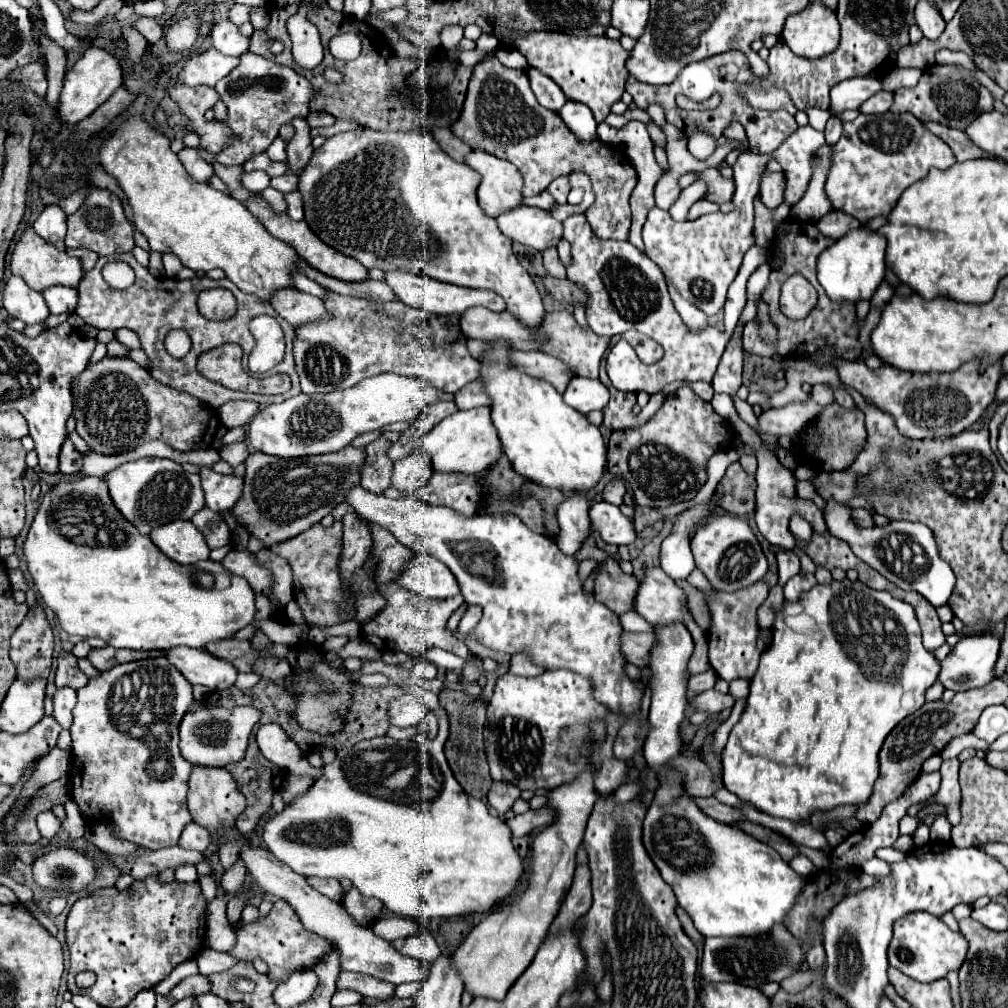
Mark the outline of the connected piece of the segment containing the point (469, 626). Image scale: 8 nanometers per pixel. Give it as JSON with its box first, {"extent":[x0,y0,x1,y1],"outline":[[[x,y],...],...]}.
{"extent":[458,604,482,634],"outline":[[[468,604],[464,614],[462,614],[462,618],[460,618],[458,632],[460,634],[470,634],[476,628],[476,624],[480,622],[480,618],[482,618],[482,608],[474,606],[474,604]]]}

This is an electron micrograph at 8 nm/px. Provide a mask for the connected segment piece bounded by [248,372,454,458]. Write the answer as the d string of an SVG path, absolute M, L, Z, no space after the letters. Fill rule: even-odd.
M384 372L360 380L356 386L330 392L330 394L298 394L280 404L262 408L250 422L250 444L254 450L280 456L300 458L310 454L326 454L346 448L356 436L372 430L380 430L392 422L412 424L420 412L434 402L454 400L453 394L446 394L420 378Z

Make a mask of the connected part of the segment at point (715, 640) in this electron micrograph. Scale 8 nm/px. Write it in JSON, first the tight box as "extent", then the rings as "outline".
{"extent":[706,580,770,682],"outline":[[[760,580],[736,592],[716,592],[714,590],[712,594],[706,594],[706,604],[710,608],[708,660],[710,660],[710,666],[716,670],[716,674],[726,682],[736,680],[736,678],[752,678],[752,674],[758,668],[760,652],[756,650],[756,636],[758,636],[756,610],[766,600],[768,590],[770,586]]]}

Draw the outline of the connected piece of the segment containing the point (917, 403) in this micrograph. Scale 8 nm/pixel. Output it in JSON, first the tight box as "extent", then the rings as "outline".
{"extent":[838,360,1004,438],"outline":[[[838,360],[838,376],[842,384],[856,388],[864,398],[872,400],[880,410],[888,412],[896,420],[896,428],[906,438],[944,438],[956,436],[970,428],[982,412],[994,402],[998,382],[1004,378],[1002,362],[986,366],[978,376],[980,360],[962,364],[954,372],[904,372],[894,366],[882,364],[878,370],[870,370],[864,362]]]}

